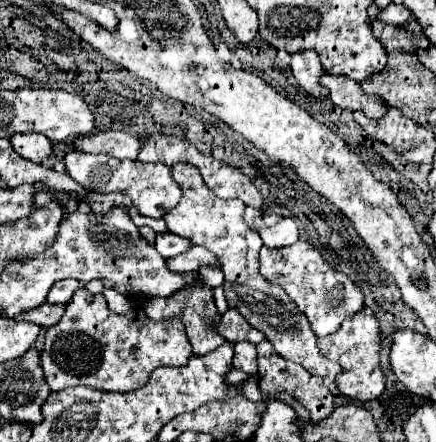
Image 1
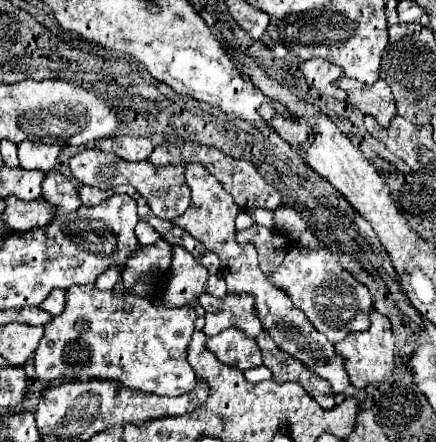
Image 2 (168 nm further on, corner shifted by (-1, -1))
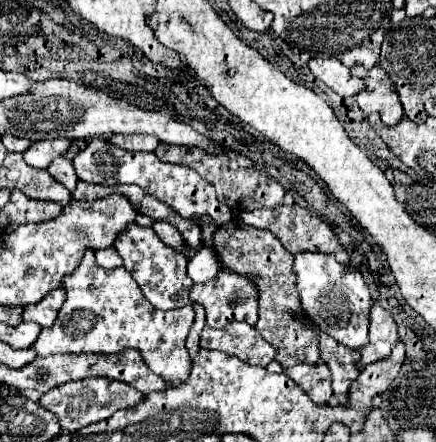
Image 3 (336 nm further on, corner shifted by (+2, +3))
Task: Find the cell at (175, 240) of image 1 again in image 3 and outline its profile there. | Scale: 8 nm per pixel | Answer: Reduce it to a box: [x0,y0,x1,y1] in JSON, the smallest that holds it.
[113,224,195,310]

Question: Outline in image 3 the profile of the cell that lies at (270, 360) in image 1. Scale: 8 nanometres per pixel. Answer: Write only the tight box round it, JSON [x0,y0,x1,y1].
[213,220,333,404]

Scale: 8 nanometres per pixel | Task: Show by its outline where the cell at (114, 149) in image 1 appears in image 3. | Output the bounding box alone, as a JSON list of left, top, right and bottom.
[111,134,159,152]

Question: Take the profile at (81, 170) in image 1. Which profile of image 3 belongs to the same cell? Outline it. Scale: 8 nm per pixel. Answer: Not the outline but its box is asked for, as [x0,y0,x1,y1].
[73,140,233,226]

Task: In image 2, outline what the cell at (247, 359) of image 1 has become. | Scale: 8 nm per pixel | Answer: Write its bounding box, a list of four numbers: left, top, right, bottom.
[206,328,262,370]

